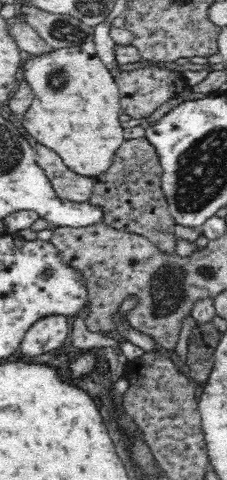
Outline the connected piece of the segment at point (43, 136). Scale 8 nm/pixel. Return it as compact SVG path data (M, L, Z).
M95 44L52 49L31 55L21 64L23 82L34 93L22 126L36 142L56 151L64 164L80 175L92 177L106 170L117 148L125 141L119 125L120 91L115 77L98 58Z

